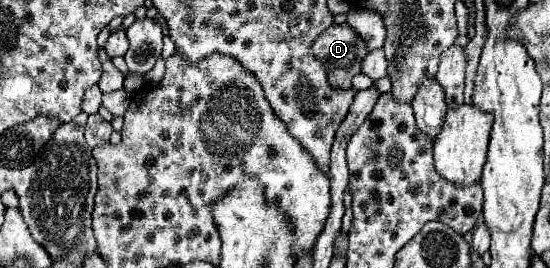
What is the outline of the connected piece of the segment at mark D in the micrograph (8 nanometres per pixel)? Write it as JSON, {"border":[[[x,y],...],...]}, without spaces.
{"border":[[[347,24],[327,28],[311,46],[311,54],[325,66],[327,82],[335,90],[351,88],[351,78],[361,72],[361,60],[367,52],[365,42]]]}

